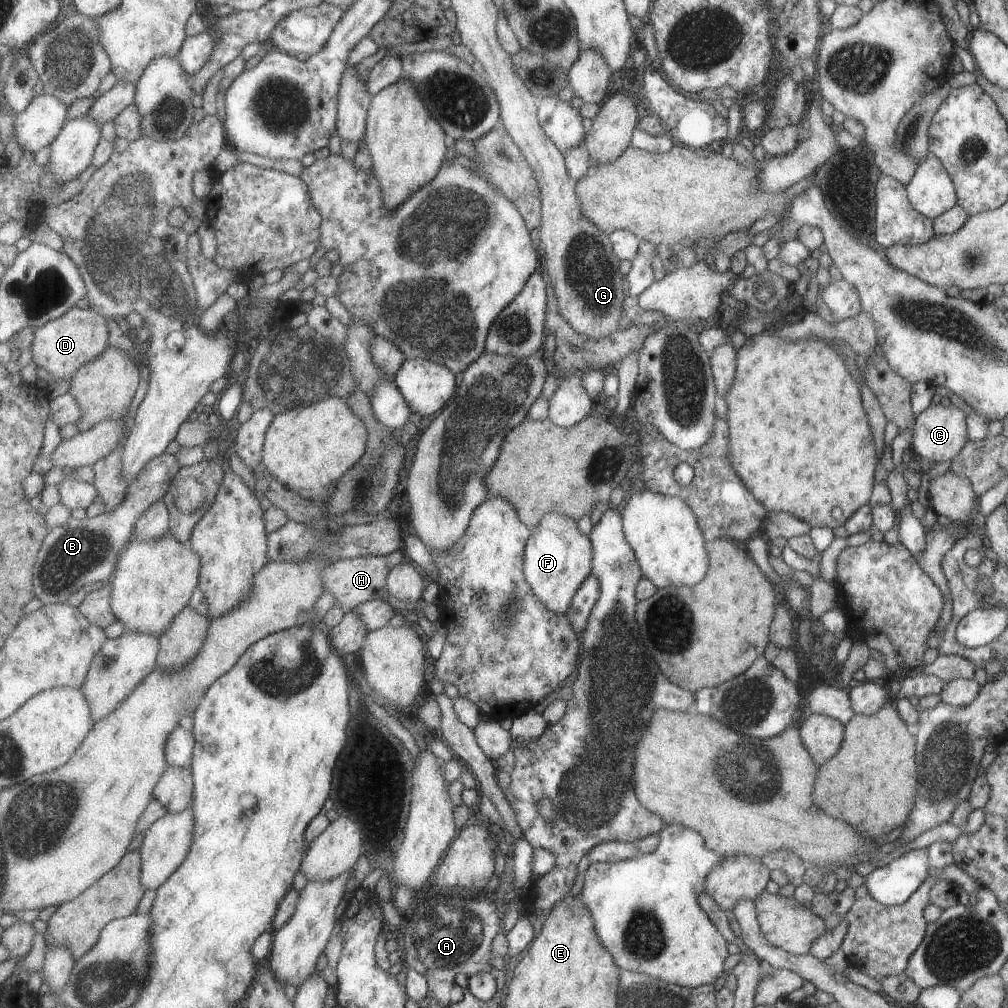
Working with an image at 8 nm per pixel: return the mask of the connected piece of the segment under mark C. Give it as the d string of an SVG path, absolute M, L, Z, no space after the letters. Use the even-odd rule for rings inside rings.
M935 401L924 412L918 414L913 429L912 449L921 458L926 458L926 460L935 463L952 460L969 439L964 411L954 404L946 407L938 401Z

